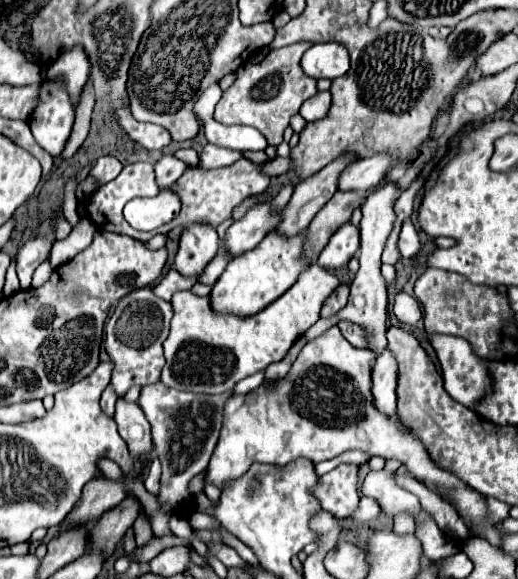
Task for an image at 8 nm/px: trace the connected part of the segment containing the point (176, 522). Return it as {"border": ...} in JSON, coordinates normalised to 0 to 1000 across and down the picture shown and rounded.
{"border":[[[330,888],[330,898],[326,898],[326,912],[334,922],[349,926],[349,929],[369,929],[369,908],[357,895],[342,891],[342,888]]]}

